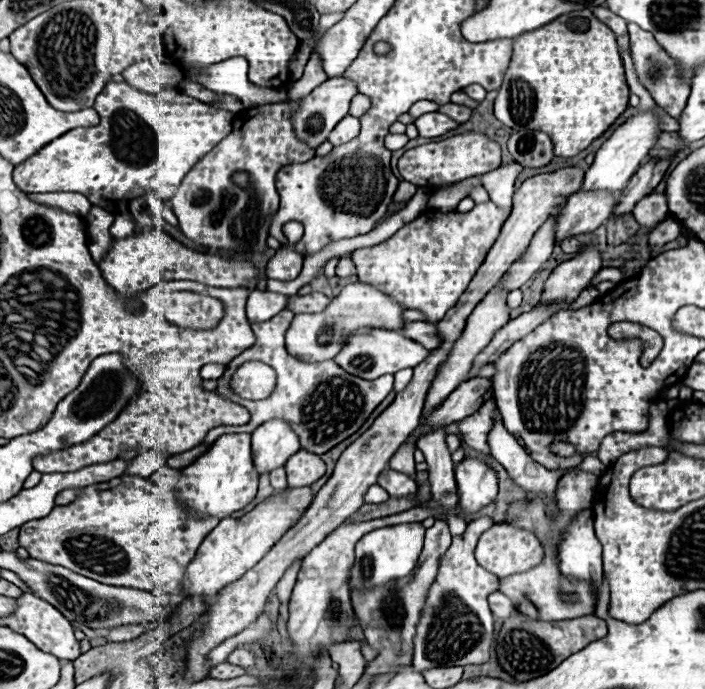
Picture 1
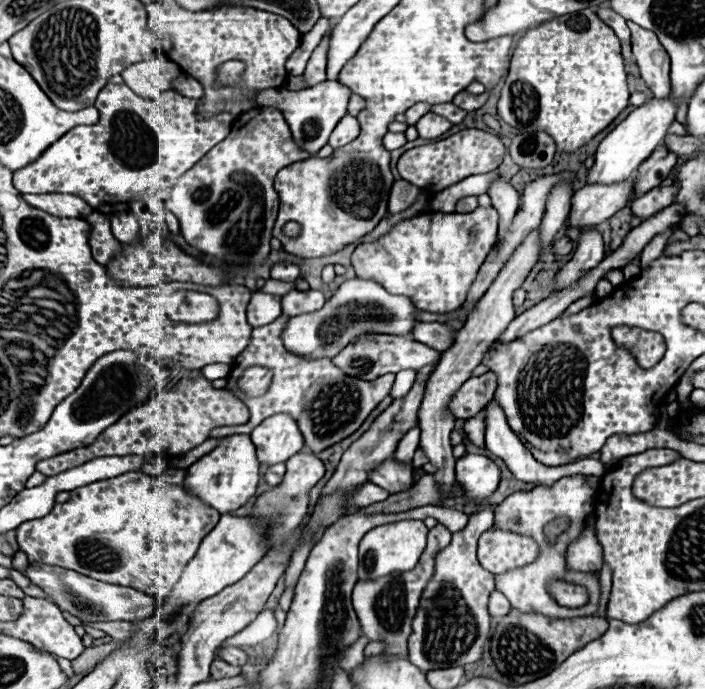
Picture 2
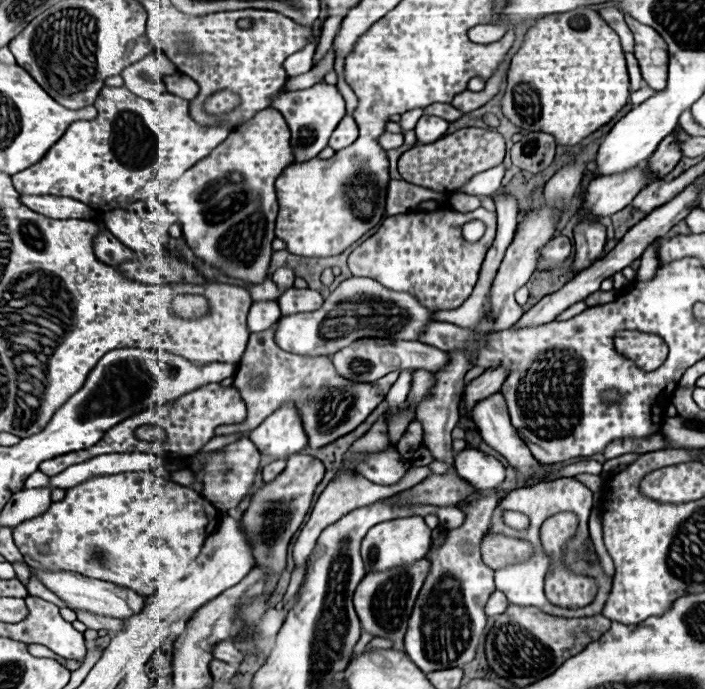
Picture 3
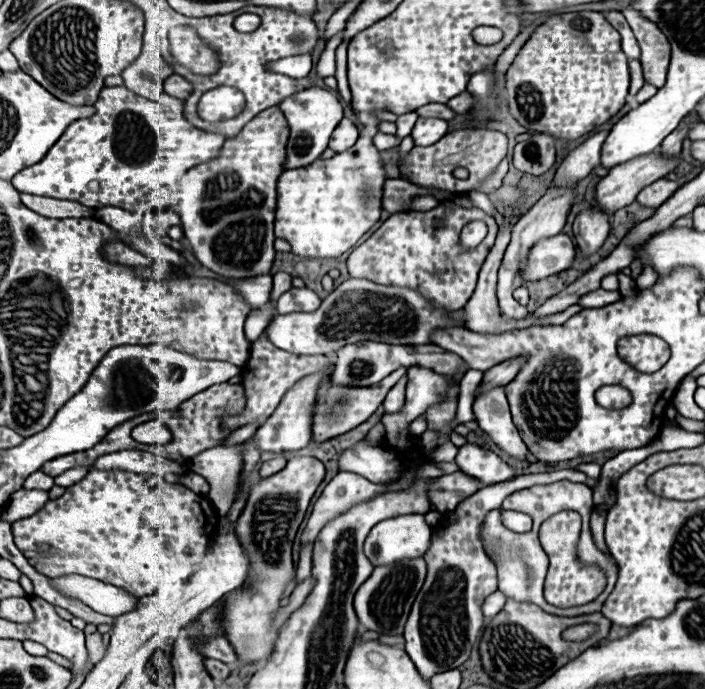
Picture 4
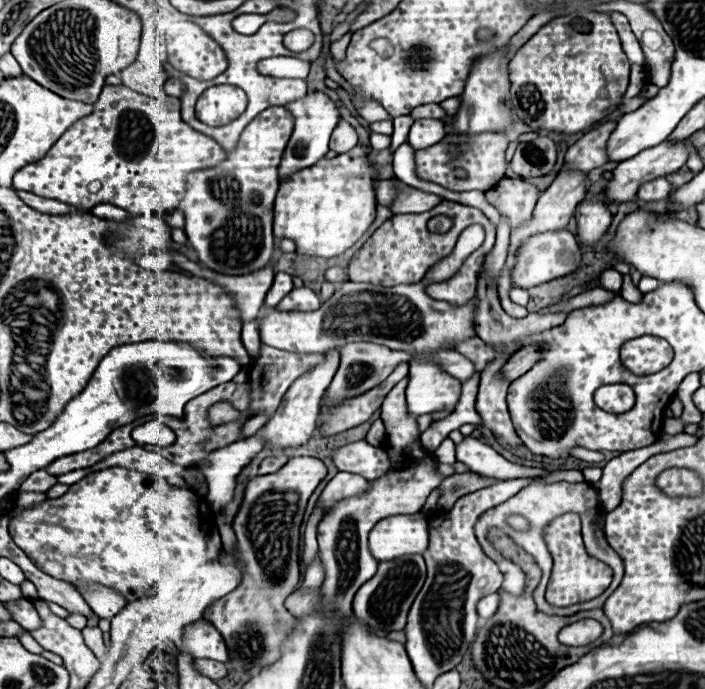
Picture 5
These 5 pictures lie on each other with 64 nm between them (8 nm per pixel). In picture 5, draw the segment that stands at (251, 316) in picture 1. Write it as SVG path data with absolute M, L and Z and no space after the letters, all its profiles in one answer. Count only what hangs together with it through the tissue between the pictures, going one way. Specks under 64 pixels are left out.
M260 318L252 320L252 322L246 322L242 326L242 342L244 342L244 348L248 350L250 358L258 356L258 346L260 346Z

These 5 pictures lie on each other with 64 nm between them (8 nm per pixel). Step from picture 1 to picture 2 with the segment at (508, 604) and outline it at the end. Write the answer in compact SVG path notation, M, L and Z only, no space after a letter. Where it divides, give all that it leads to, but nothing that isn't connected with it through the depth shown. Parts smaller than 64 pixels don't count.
M494 590L494 592L490 594L488 610L490 610L490 616L494 616L494 618L502 618L502 616L506 616L506 614L512 610L512 606L510 606L510 602L508 602L498 590Z

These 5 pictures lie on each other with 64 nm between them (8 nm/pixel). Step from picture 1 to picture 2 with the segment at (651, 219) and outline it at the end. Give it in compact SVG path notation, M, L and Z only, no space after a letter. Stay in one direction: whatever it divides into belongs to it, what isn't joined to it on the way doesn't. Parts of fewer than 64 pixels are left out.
M658 186L658 188L652 188L650 192L638 196L638 198L630 204L630 208L632 208L634 216L638 216L638 218L644 222L644 220L652 218L654 214L662 212L666 206L670 206L676 192L678 192L676 186L664 186L664 188Z

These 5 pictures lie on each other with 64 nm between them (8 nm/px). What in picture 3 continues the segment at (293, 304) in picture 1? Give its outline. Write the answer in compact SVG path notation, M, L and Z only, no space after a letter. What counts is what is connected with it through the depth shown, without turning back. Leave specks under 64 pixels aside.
M288 288L280 298L280 310L282 316L292 316L300 312L314 312L322 306L324 298L316 290L298 290L298 288Z

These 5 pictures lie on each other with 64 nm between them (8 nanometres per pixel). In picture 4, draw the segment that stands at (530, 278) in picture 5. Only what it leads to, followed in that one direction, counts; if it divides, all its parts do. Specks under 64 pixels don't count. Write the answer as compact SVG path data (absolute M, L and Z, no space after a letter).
M558 234L548 240L540 240L540 244L534 244L532 252L530 252L528 268L524 272L526 282L542 280L546 276L552 276L552 274L558 274L558 272L570 268L574 256L576 256L574 242L566 234Z

